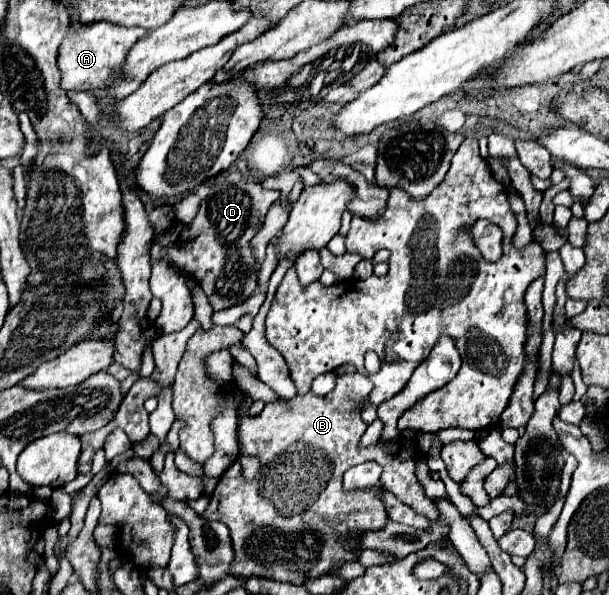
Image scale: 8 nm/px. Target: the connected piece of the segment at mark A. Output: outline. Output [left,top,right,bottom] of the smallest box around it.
[57,21,147,91]

